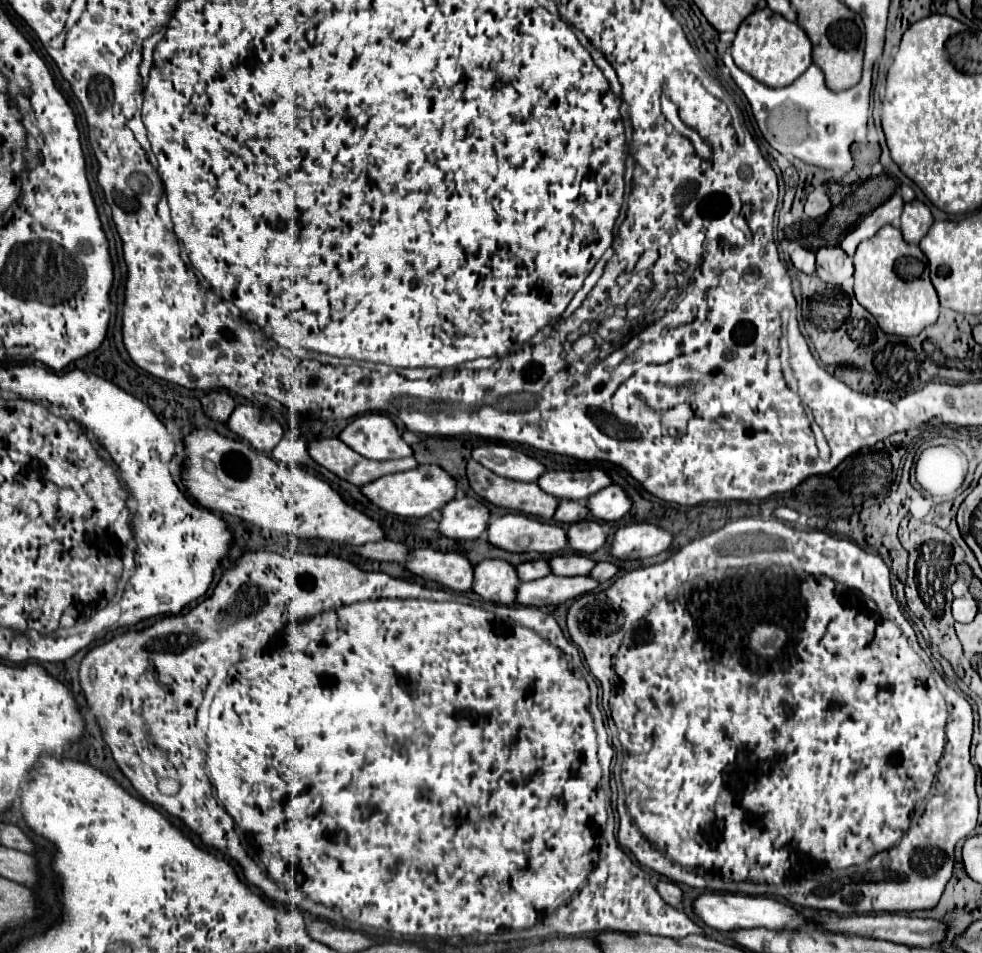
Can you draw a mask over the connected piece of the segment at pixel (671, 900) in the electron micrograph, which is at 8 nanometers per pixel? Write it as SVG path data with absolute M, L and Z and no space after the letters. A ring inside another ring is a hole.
M657 882L657 892L661 894L661 898L669 904L669 906L681 906L683 904L683 892L677 884L673 882Z

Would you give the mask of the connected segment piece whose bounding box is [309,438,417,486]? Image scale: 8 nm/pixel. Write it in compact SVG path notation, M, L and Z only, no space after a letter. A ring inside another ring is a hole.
M323 438L311 442L309 454L315 462L355 486L363 486L385 474L395 474L417 466L417 460L413 456L397 460L369 460L345 446L339 438Z

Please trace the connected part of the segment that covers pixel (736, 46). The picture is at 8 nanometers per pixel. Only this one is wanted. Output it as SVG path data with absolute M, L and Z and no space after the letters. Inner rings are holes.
M763 8L755 10L741 22L731 44L731 56L735 64L755 80L781 88L795 82L811 66L811 40L797 22L789 22L781 14Z

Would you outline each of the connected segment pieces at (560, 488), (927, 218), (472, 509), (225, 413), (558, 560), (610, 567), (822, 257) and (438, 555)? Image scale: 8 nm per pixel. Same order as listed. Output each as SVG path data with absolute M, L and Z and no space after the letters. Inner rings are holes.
M587 468L587 470L547 470L537 484L557 496L569 500L585 500L595 492L613 484L611 476L603 468Z
M911 200L905 204L901 214L901 232L905 242L919 244L933 224L931 210L921 200Z
M469 496L451 500L449 504L445 504L441 512L443 512L443 518L439 522L441 534L459 540L479 538L487 530L491 518L489 508L483 502Z
M211 390L201 398L203 410L209 418L213 420L221 420L227 422L227 418L231 416L233 408L235 408L235 400L227 390Z
M563 552L559 556L549 558L549 566L553 568L553 574L559 574L559 576L589 574L595 568L595 564L597 562L593 558L577 552Z
M599 562L597 564L597 568L591 572L591 576L595 578L595 580L611 580L615 574L619 572L619 566L617 564L613 564L613 562Z
M823 246L817 250L817 274L823 282L841 286L853 278L853 260L841 246Z
M433 548L413 550L405 566L415 576L439 582L455 592L471 592L475 584L475 566L457 552L439 552Z

